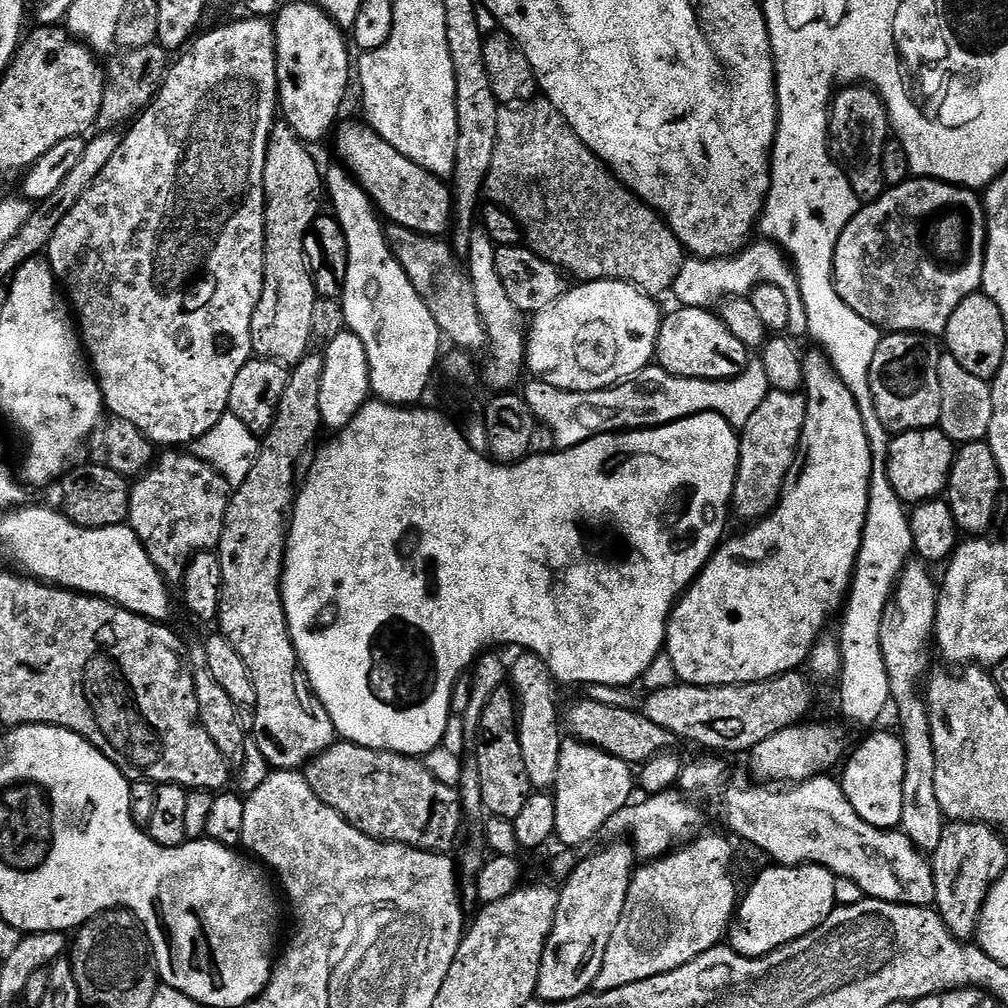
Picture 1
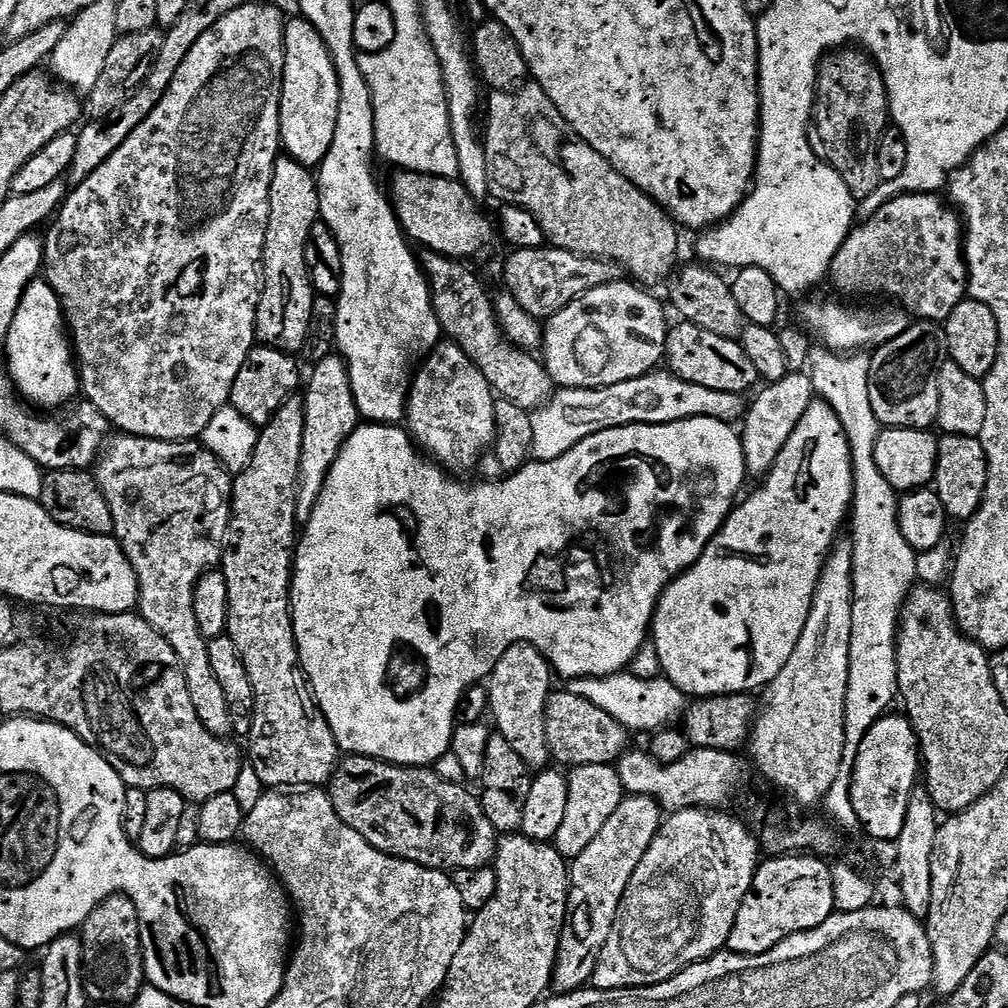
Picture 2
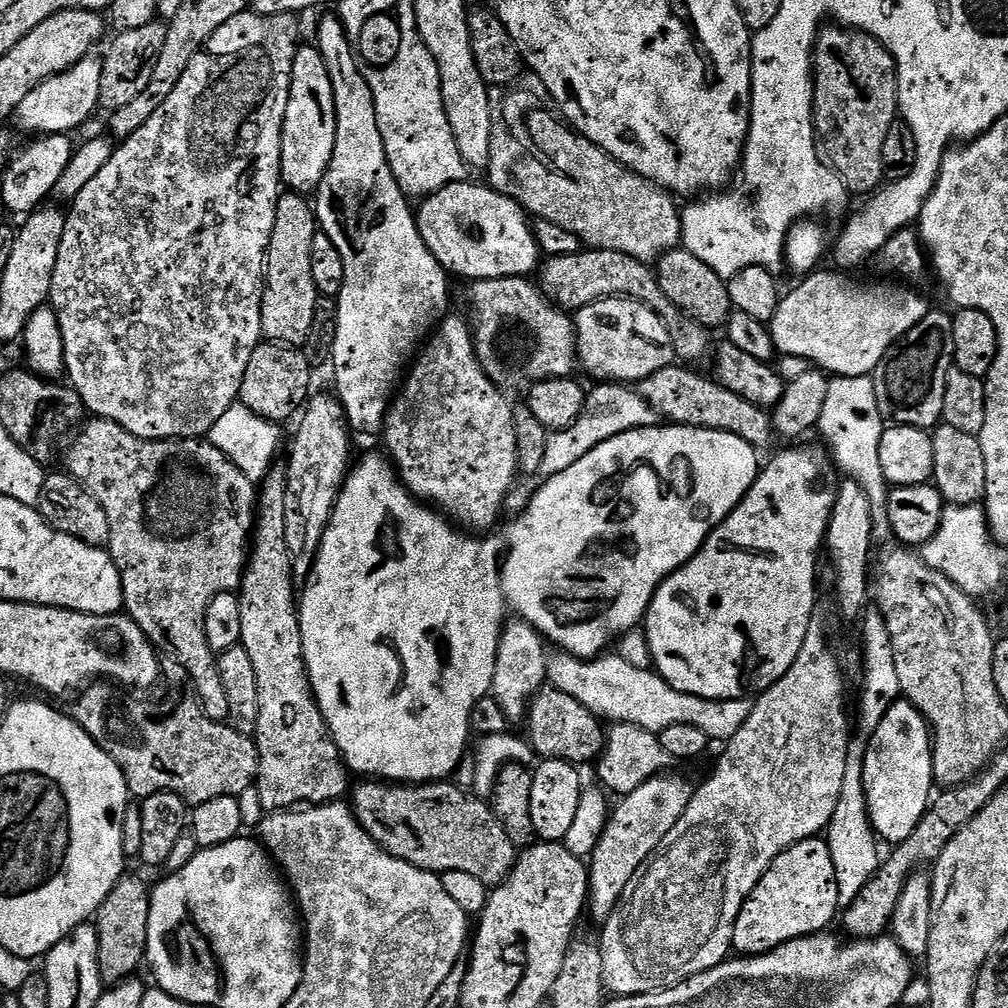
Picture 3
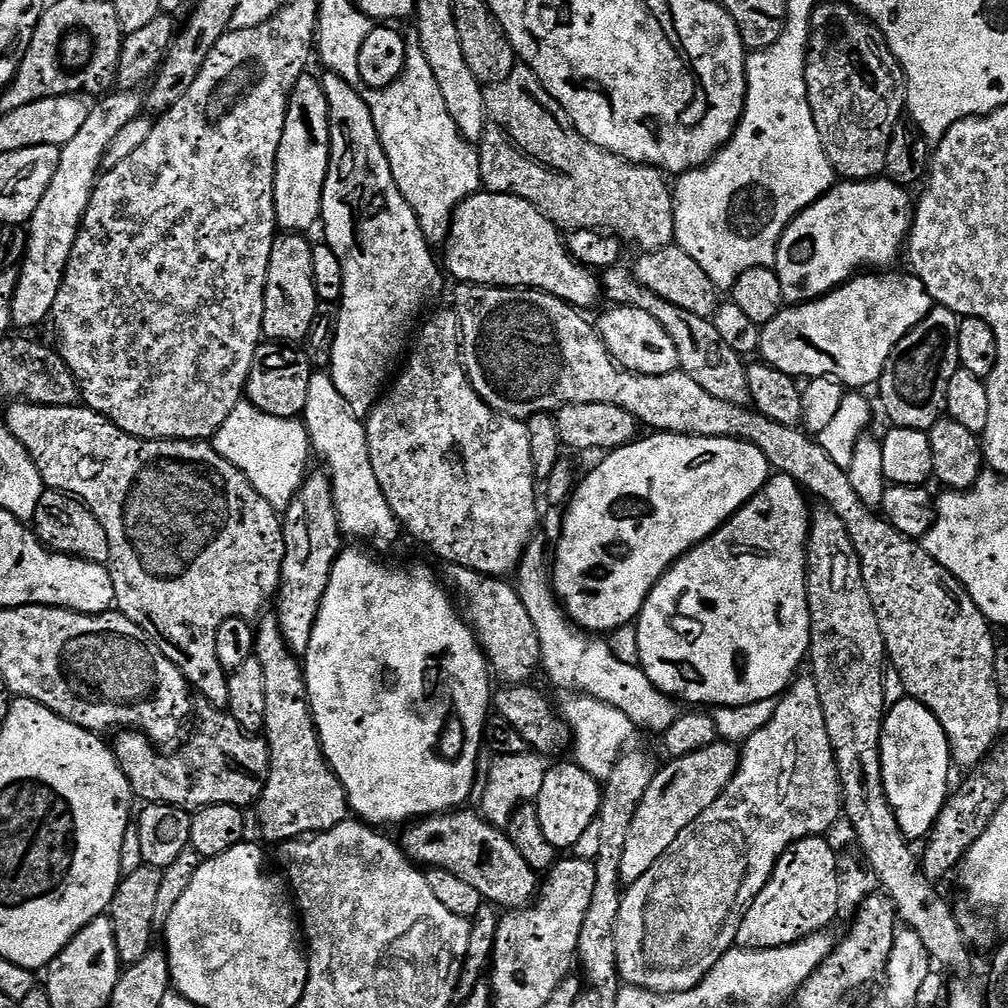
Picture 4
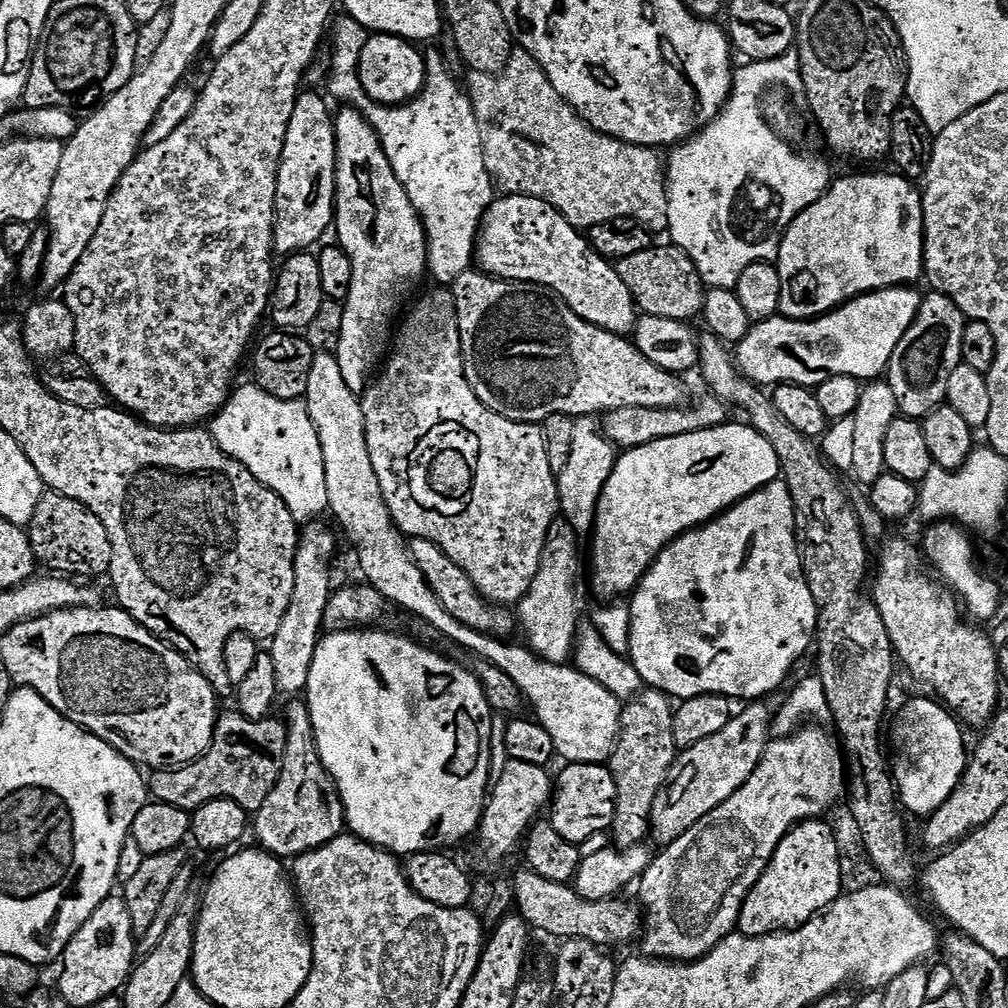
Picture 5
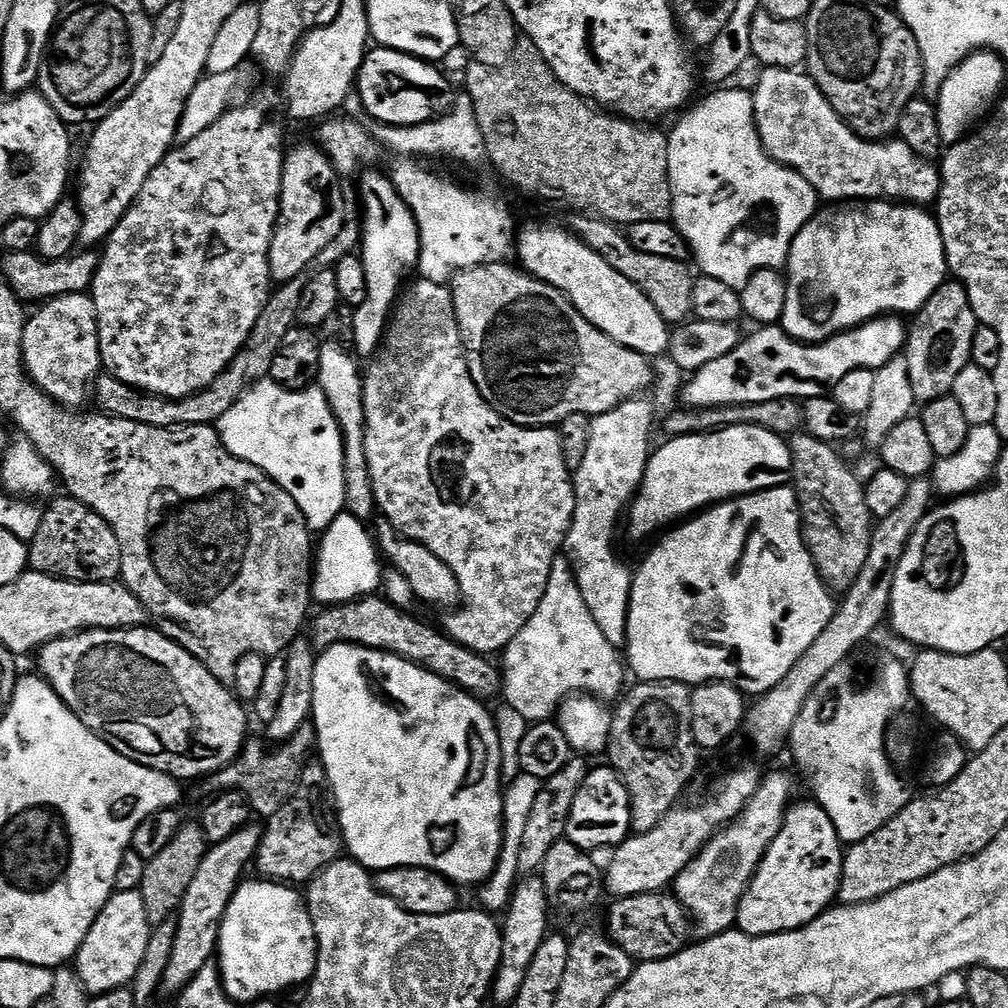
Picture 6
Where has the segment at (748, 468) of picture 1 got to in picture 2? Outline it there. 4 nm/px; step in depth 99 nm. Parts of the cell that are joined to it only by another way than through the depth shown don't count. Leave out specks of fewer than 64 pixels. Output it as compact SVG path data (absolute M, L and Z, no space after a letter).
M803 371L789 372L786 378L782 378L782 382L761 387L755 396L756 401L747 405L742 417L744 428L740 432L740 441L747 475L763 478L774 466L778 454L782 454L782 446L786 446L790 434L794 434L798 422L802 422L802 414L806 414L808 407L814 403L811 375Z

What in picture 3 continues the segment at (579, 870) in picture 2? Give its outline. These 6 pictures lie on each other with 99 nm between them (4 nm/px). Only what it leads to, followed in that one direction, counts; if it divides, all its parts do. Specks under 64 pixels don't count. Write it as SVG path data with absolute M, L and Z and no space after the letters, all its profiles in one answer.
M661 774L655 780L648 780L642 786L638 786L638 790L634 790L630 795L623 797L617 808L615 805L608 826L604 829L598 846L592 852L588 870L590 916L592 912L593 918L600 920L599 922L607 921L608 917L619 908L621 900L624 899L633 881L637 879L638 873L651 861L657 849L667 841L668 836L674 830L674 826L682 818L688 803L692 801L693 785L688 785L686 781L679 780L676 776L668 775Z

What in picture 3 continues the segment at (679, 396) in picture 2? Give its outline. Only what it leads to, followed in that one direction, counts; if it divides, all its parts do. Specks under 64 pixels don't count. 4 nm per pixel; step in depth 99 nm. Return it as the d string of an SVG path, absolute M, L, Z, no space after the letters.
M604 382L587 393L584 412L569 428L563 428L560 432L552 432L546 442L546 458L542 458L542 466L539 470L541 477L547 478L554 474L562 474L562 470L574 466L578 458L585 456L594 446L606 442L623 432L629 432L635 428L654 428L658 424L658 413L652 409L650 402L641 396L635 387L625 386L620 382Z

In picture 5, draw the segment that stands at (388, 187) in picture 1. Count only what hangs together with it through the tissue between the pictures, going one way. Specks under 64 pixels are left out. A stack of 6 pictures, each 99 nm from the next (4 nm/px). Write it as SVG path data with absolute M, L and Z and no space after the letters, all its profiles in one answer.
M504 194L493 199L480 221L475 263L497 280L534 284L556 293L586 322L627 337L638 321L636 299L615 267L592 249L588 237L557 208L537 196Z

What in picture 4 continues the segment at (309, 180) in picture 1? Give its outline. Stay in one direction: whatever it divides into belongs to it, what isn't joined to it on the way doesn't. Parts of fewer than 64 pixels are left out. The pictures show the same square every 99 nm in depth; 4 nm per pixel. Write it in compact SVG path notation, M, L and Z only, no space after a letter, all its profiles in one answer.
M280 234L272 241L264 295L263 335L272 342L304 342L316 320L318 297L314 286L312 244L304 234Z

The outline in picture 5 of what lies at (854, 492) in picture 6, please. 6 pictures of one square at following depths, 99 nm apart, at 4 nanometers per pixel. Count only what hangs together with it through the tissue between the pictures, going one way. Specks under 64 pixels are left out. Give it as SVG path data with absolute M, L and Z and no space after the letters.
M704 334L699 337L700 343L700 360L698 365L698 372L704 375L704 380L708 383L707 391L711 395L717 396L719 400L726 401L733 409L741 408L748 417L746 417L747 423L751 427L758 430L758 434L762 434L766 438L766 442L770 442L770 446L774 446L774 454L778 454L780 459L780 470L782 473L782 483L787 486L790 490L790 498L794 502L796 507L796 530L799 539L802 541L802 559L804 561L804 577L808 580L808 585L810 586L810 594L814 594L814 602L816 603L816 635L814 637L815 643L820 644L820 669L818 669L818 675L822 686L824 687L824 693L828 699L828 710L830 713L831 723L836 723L835 735L838 737L839 747L842 749L843 758L846 761L846 800L848 798L848 804L846 804L847 811L852 812L855 821L858 822L859 829L862 830L861 842L864 846L864 851L866 853L867 859L871 861L873 867L877 869L881 877L889 885L892 886L905 886L912 879L917 879L918 868L916 872L916 864L912 861L912 852L908 849L908 832L904 829L904 820L900 817L902 815L901 805L898 803L898 795L896 789L896 783L893 780L893 773L890 771L890 764L887 760L884 761L884 748L880 745L880 727L884 724L884 711L888 708L888 695L892 692L892 671L898 668L898 660L894 655L892 650L892 643L890 642L890 634L886 630L886 622L882 622L882 614L877 610L875 603L869 598L865 598L861 594L861 590L864 586L864 580L866 578L866 572L868 570L868 548L866 543L868 543L867 537L864 531L861 530L861 522L857 516L855 503L853 499L847 496L845 490L842 488L837 476L839 476L833 469L832 465L828 463L824 458L824 453L822 451L821 445L817 443L813 437L803 436L798 434L798 430L794 430L794 426L790 426L790 422L786 422L786 417L782 415L782 410L778 410L778 406L773 402L771 395L763 387L758 384L752 383L752 381L747 380L742 373L740 373L740 367L736 365L735 355L730 351L729 345L725 344L724 341L719 340L717 336L711 334Z

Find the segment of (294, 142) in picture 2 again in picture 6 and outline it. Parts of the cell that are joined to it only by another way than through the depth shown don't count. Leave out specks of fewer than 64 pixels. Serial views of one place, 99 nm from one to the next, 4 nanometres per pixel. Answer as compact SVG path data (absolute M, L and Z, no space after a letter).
M315 143L312 144L300 144L293 152L291 149L284 161L284 177L282 178L282 190L280 191L280 212L276 216L276 229L272 232L272 241L268 251L272 280L276 282L285 282L307 273L315 265L316 259L322 253L322 250L330 242L334 242L334 238L342 230L346 221L344 192L340 189L342 177L324 153L324 149Z

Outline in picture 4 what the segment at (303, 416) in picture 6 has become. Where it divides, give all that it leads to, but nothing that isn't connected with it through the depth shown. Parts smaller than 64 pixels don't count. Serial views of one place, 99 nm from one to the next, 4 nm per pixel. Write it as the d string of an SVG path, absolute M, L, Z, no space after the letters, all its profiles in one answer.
M241 402L234 406L234 410L230 410L230 418L226 418L216 432L214 447L218 454L222 454L222 458L242 470L254 490L258 490L258 494L262 494L262 498L266 498L266 502L270 502L270 506L274 506L281 514L288 511L309 471L310 441L303 419L280 418L247 402Z

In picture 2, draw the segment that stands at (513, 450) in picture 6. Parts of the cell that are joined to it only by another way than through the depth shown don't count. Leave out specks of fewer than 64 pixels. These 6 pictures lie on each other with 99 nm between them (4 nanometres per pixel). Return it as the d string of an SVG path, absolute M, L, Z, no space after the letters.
M441 342L424 357L408 393L406 428L413 441L441 468L452 474L468 472L484 451L496 443L496 401L482 370L462 349Z

